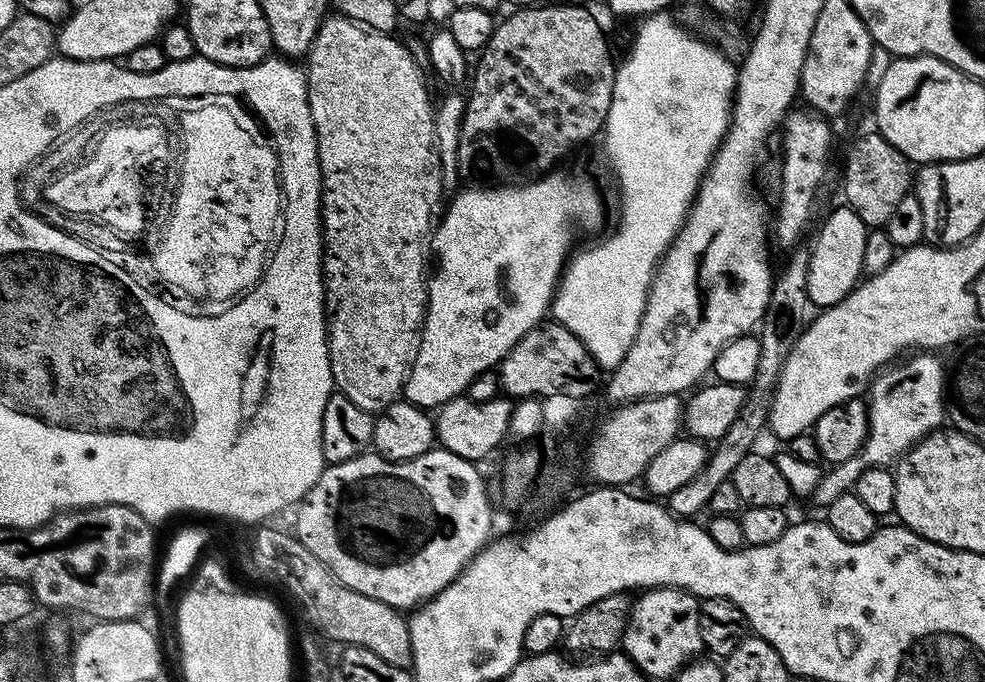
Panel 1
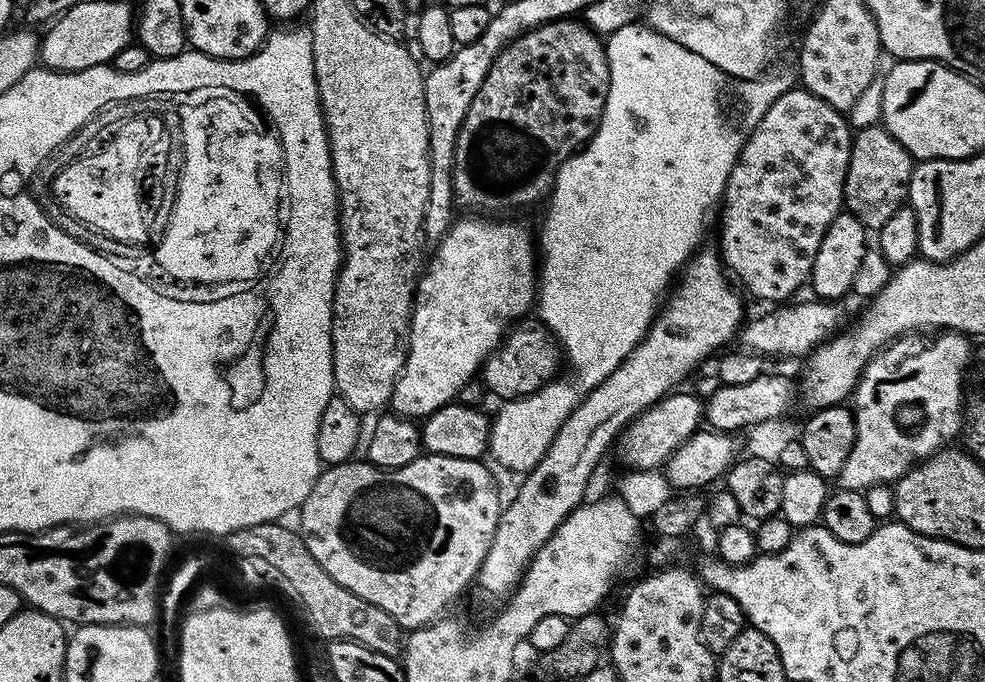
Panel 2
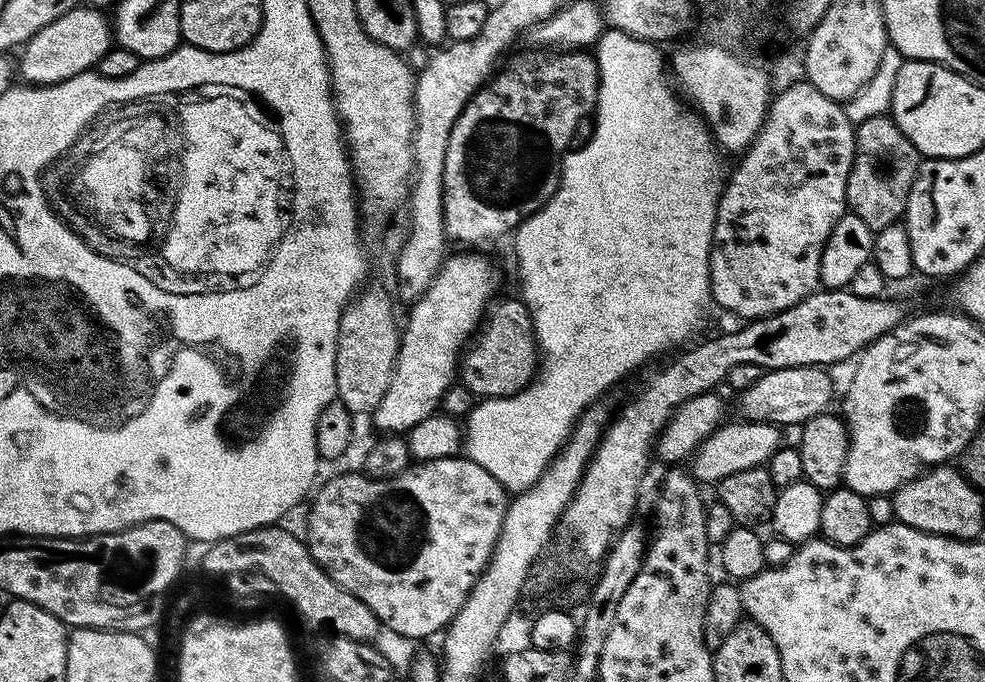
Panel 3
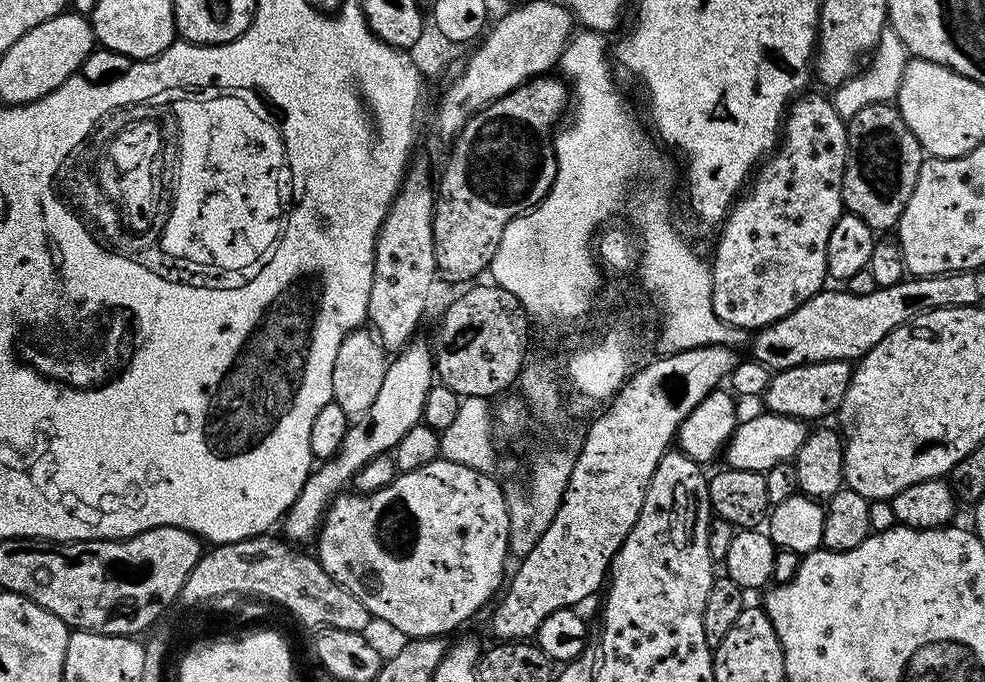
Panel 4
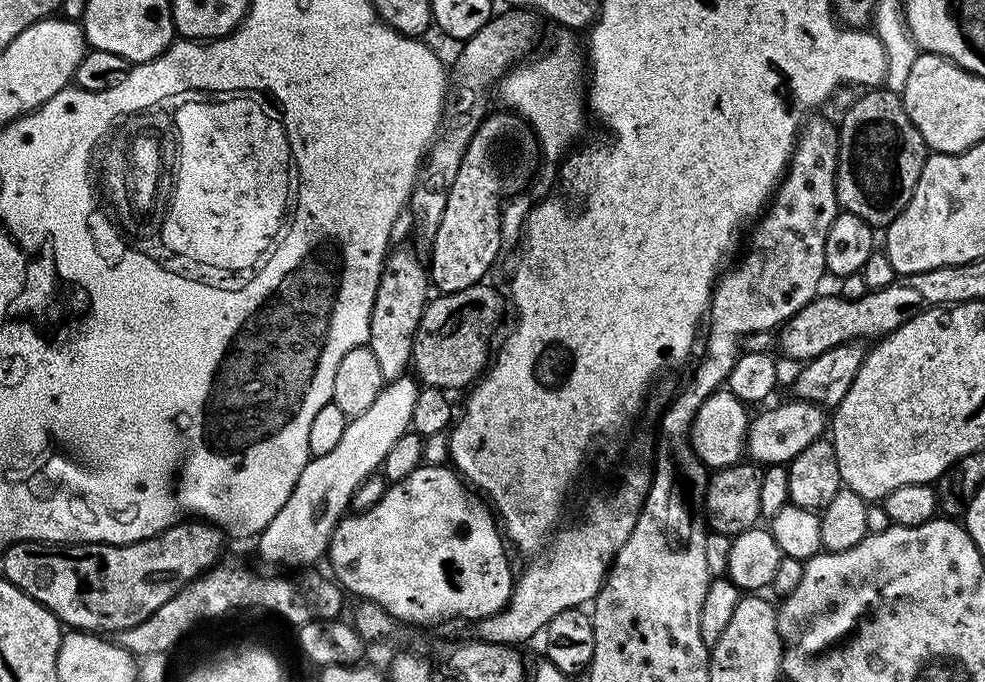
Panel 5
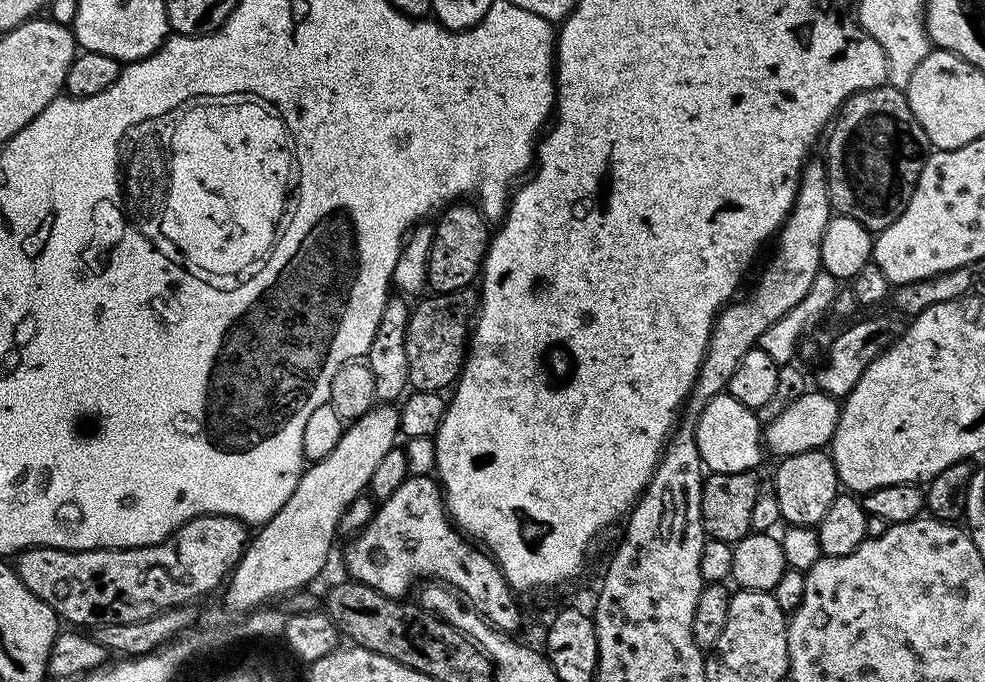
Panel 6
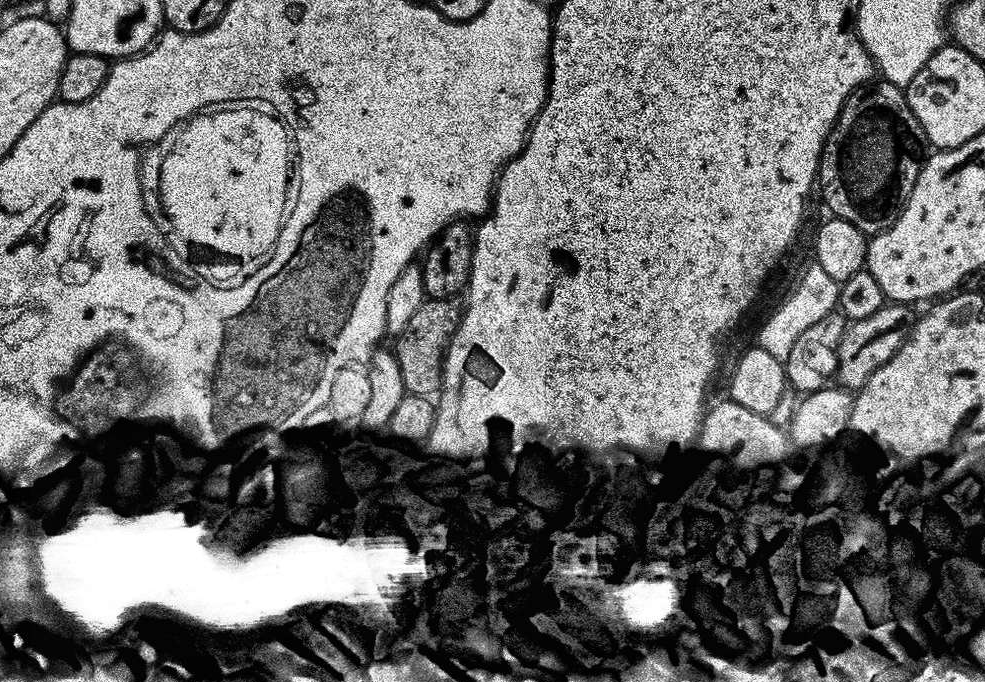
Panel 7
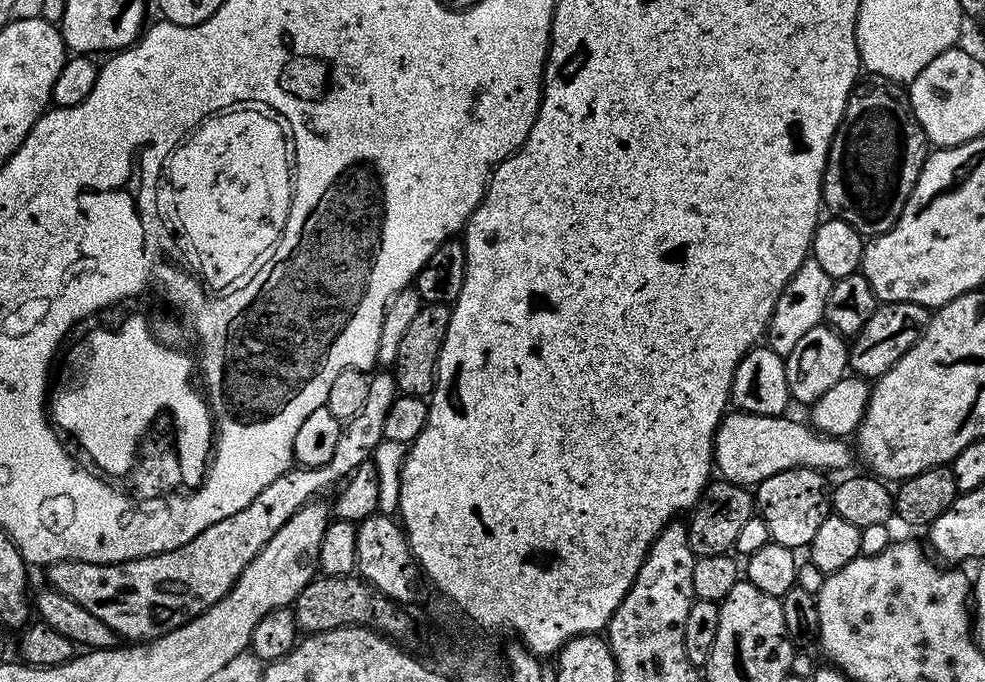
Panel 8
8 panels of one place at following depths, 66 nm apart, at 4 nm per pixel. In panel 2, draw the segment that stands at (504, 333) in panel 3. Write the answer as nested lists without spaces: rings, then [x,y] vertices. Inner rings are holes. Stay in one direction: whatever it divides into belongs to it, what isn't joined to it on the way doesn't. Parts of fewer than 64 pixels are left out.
[[[540,322],[523,324],[516,326],[521,328],[513,327],[505,335],[499,349],[484,361],[484,387],[491,395],[493,392],[500,402],[534,394],[548,381],[557,379],[559,372],[556,371],[560,364],[562,368],[562,349],[551,330]]]

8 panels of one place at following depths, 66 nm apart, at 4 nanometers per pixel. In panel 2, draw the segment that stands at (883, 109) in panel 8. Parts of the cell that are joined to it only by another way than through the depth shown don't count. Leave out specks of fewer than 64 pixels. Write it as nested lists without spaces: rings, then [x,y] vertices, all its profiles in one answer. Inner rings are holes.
[[[875,124],[859,129],[852,138],[850,166],[846,170],[844,183],[844,208],[851,216],[858,218],[858,222],[862,222],[866,230],[879,230],[886,226],[887,220],[894,218],[894,210],[905,207],[913,167],[914,157],[904,149],[902,142],[898,142],[898,138],[894,138],[883,126]]]

